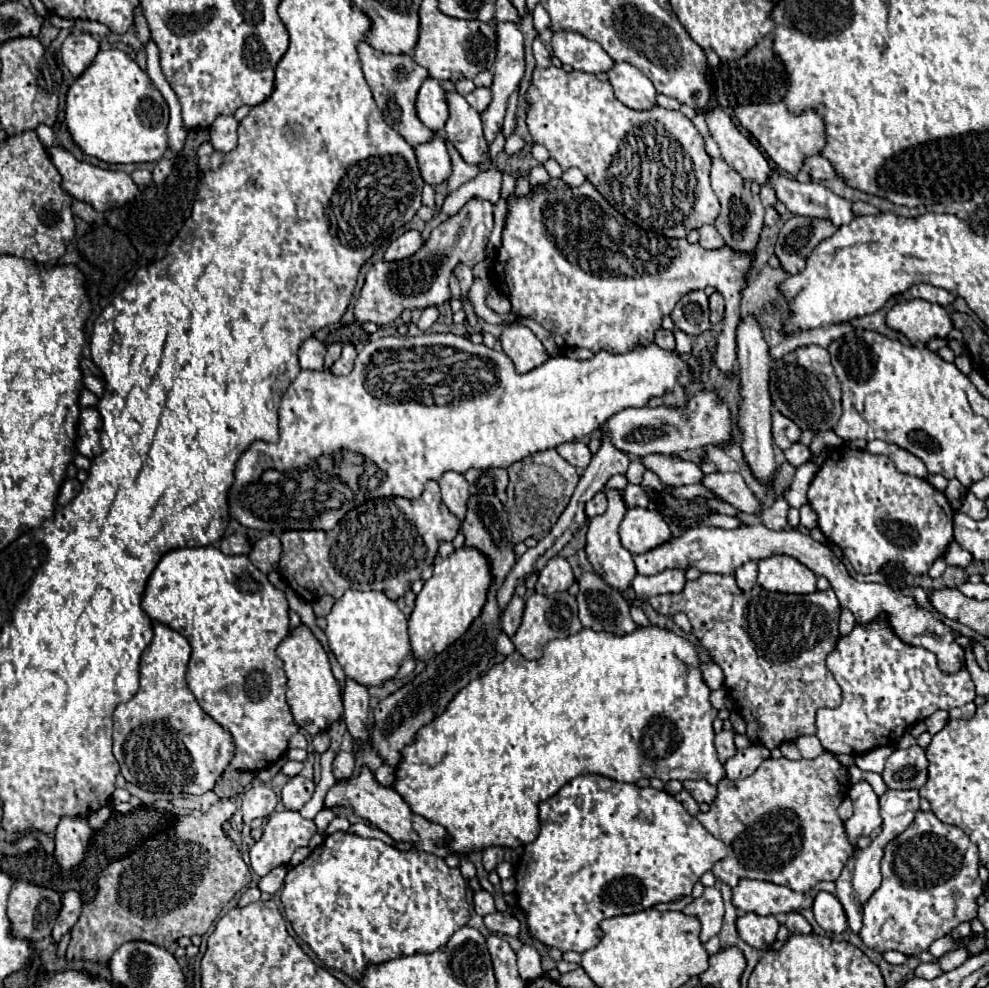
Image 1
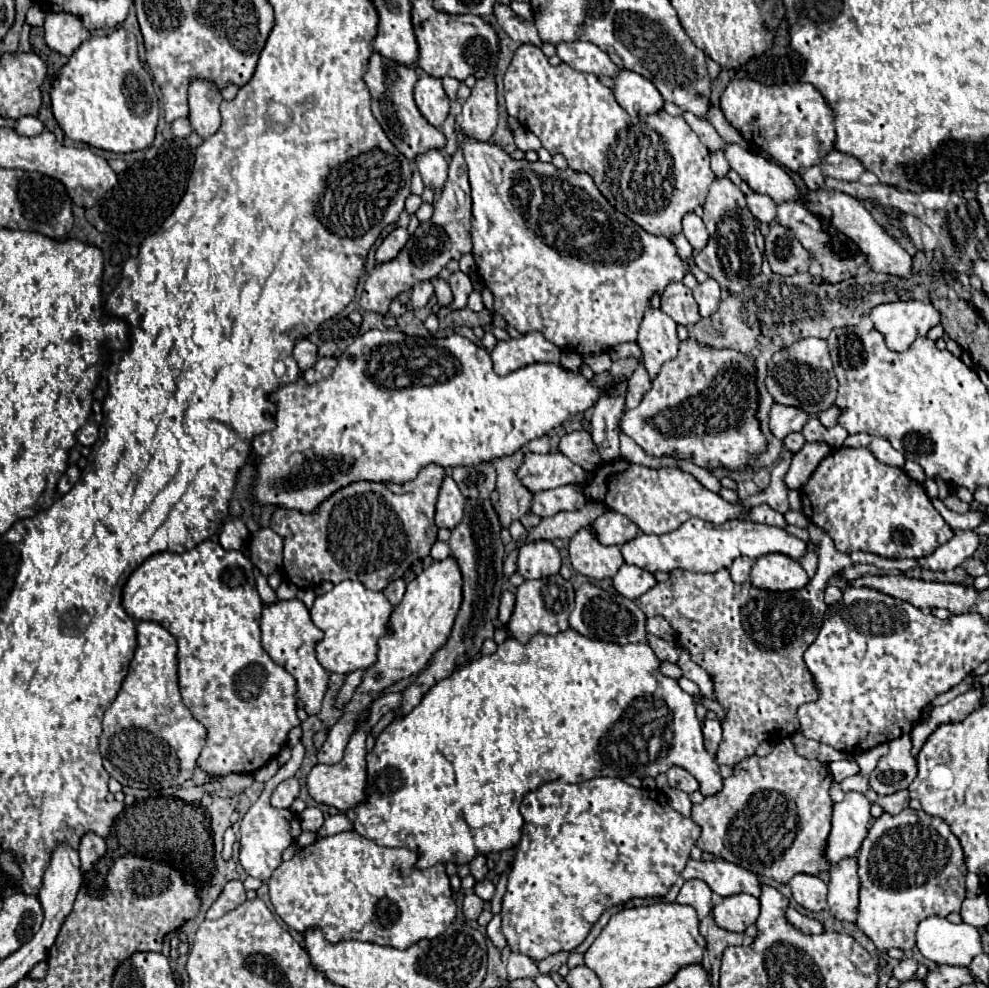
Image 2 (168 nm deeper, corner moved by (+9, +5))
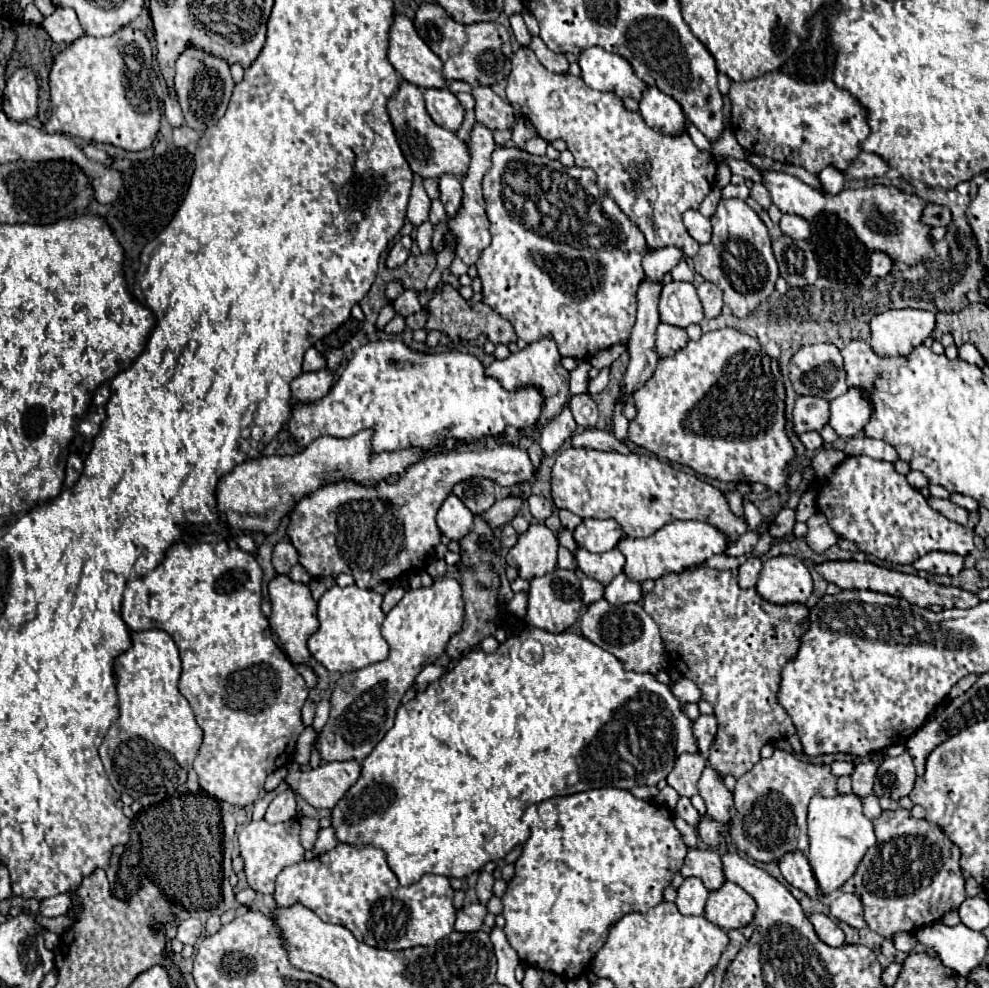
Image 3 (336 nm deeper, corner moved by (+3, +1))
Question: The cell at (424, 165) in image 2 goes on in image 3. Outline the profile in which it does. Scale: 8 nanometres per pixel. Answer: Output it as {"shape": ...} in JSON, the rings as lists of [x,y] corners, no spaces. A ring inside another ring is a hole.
{"shape":[[[442,175],[438,179],[438,183],[440,183],[440,201],[444,203],[448,217],[454,219],[456,211],[460,211],[460,203],[462,203],[462,183],[454,175]]]}

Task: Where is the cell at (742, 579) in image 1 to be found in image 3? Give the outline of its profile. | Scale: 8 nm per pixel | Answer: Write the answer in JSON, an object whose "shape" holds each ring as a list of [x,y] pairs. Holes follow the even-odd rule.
{"shape":[[[748,557],[748,559],[738,567],[740,587],[742,587],[742,589],[752,589],[752,587],[756,587],[760,569],[762,569],[762,561],[760,561],[758,557]]]}

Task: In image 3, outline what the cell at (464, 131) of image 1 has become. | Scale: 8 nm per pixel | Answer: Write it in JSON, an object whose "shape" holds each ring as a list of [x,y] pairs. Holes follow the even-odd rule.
{"shape":[[[496,147],[494,153],[492,153],[492,167],[484,175],[484,181],[482,181],[492,243],[482,251],[482,257],[476,263],[478,277],[482,281],[482,295],[484,295],[482,301],[486,305],[490,305],[498,315],[508,319],[514,325],[514,331],[516,331],[516,335],[520,339],[524,339],[528,343],[534,343],[534,341],[550,337],[550,339],[556,341],[560,355],[564,355],[564,357],[580,357],[580,359],[592,359],[598,351],[608,349],[608,347],[612,347],[616,343],[622,343],[622,341],[630,339],[630,331],[632,331],[634,321],[636,321],[636,289],[638,289],[638,283],[644,277],[642,251],[648,247],[642,231],[620,211],[620,207],[610,197],[600,193],[596,199],[592,199],[590,183],[596,183],[596,173],[592,169],[586,169],[586,167],[564,167],[556,159],[530,155],[530,153],[526,153],[524,149],[518,149],[518,147],[514,147],[514,149]]]}

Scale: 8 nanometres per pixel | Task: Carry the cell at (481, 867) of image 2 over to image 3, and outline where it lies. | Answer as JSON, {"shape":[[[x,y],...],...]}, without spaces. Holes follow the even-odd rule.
{"shape":[[[480,873],[480,879],[478,879],[478,883],[476,883],[476,895],[478,895],[478,901],[480,903],[488,903],[490,901],[490,897],[494,895],[492,893],[492,885],[494,885],[494,877],[490,875],[490,873]]]}

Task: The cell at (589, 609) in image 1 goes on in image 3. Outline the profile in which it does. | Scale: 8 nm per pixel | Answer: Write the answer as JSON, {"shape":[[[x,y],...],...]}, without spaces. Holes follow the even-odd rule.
{"shape":[[[600,599],[592,605],[588,605],[586,613],[580,619],[580,629],[582,629],[582,635],[586,639],[590,639],[594,645],[616,655],[624,663],[626,671],[656,673],[666,665],[664,643],[660,639],[658,625],[642,609],[640,603],[626,603],[626,605],[614,607],[606,599]]]}

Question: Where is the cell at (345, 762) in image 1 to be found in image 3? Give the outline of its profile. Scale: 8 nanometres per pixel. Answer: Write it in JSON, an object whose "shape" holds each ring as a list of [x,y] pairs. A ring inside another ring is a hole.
{"shape":[[[442,577],[432,587],[420,587],[420,589],[408,591],[398,601],[398,605],[386,615],[386,619],[382,623],[382,635],[388,637],[388,645],[390,645],[390,657],[386,661],[368,665],[364,669],[356,669],[356,671],[346,673],[344,679],[348,679],[354,685],[352,695],[346,695],[346,691],[342,691],[338,685],[334,687],[332,697],[330,697],[330,705],[332,705],[330,719],[322,727],[322,731],[318,733],[318,737],[314,741],[314,747],[320,753],[320,757],[324,761],[350,761],[350,759],[362,761],[376,747],[376,743],[386,735],[386,731],[392,727],[396,709],[398,709],[404,693],[412,687],[416,675],[428,663],[434,663],[446,651],[446,645],[448,645],[450,637],[460,631],[462,619],[464,619],[464,601],[462,601],[460,583],[456,579]]]}

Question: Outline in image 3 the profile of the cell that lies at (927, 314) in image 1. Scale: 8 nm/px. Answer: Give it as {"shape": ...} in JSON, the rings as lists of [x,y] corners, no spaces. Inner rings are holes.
{"shape":[[[892,309],[870,321],[870,345],[880,357],[908,355],[934,329],[934,313],[922,309]]]}

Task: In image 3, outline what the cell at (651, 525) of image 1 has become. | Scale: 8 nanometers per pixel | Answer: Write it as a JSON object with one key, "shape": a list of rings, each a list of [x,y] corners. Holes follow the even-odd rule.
{"shape":[[[582,519],[572,535],[574,541],[578,541],[578,547],[584,547],[592,553],[610,551],[624,537],[620,525],[614,519]]]}

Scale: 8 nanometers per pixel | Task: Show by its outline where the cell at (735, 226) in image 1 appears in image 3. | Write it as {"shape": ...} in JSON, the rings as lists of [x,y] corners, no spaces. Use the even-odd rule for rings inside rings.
{"shape":[[[722,199],[710,221],[714,233],[710,243],[700,245],[698,255],[692,259],[694,269],[724,293],[724,303],[730,307],[732,315],[748,317],[774,293],[778,263],[774,259],[772,239],[764,221],[742,199]]]}

